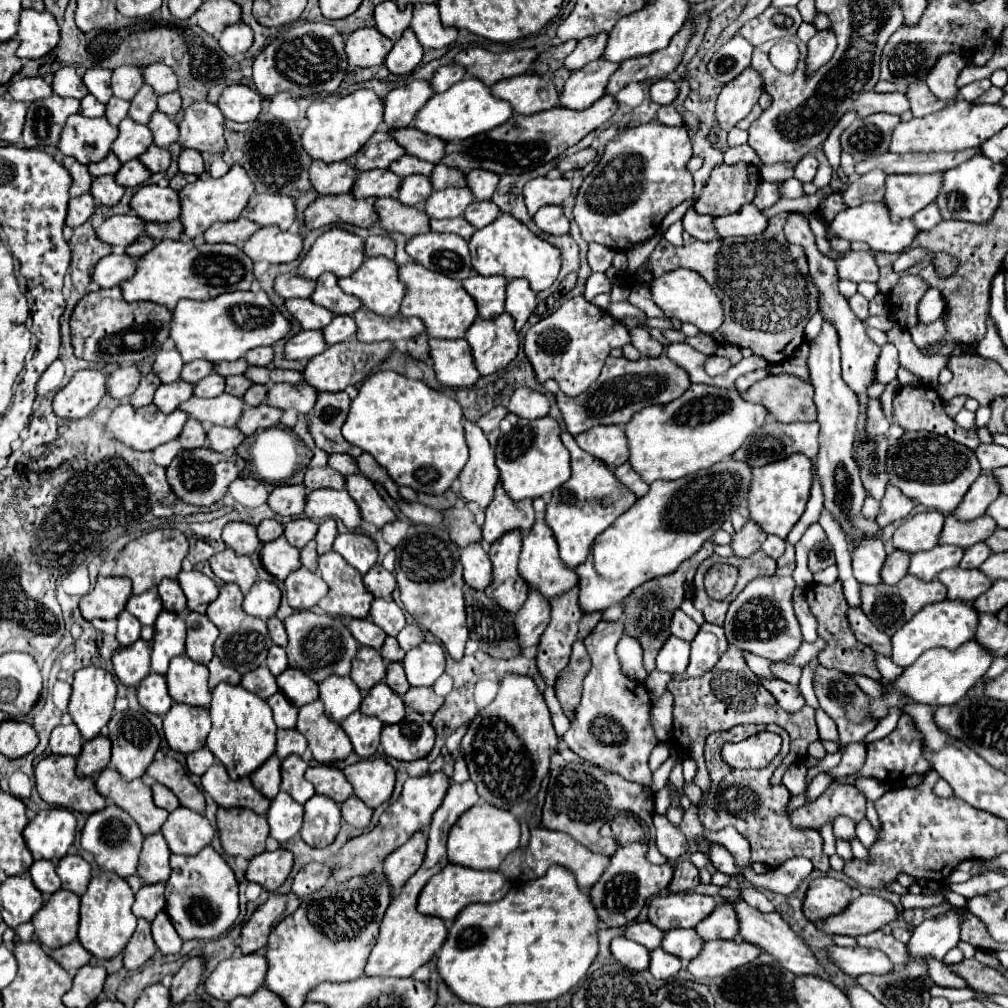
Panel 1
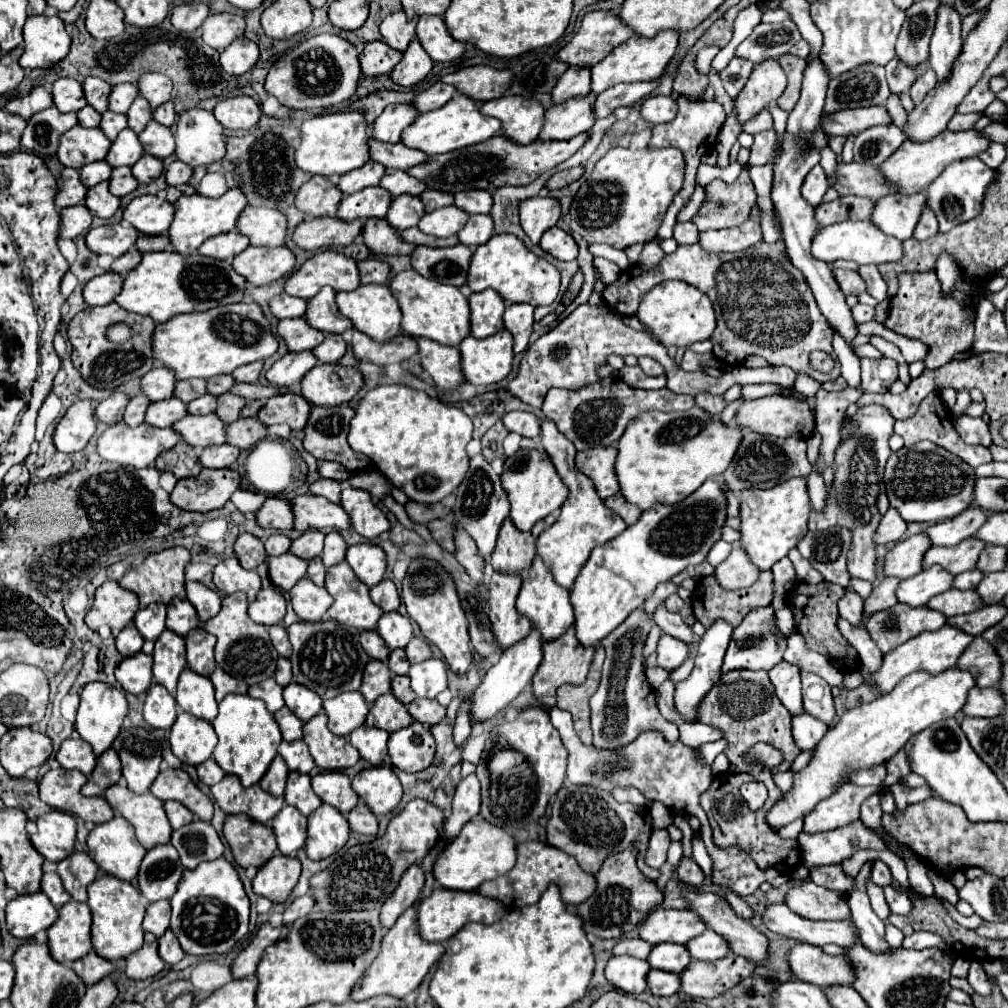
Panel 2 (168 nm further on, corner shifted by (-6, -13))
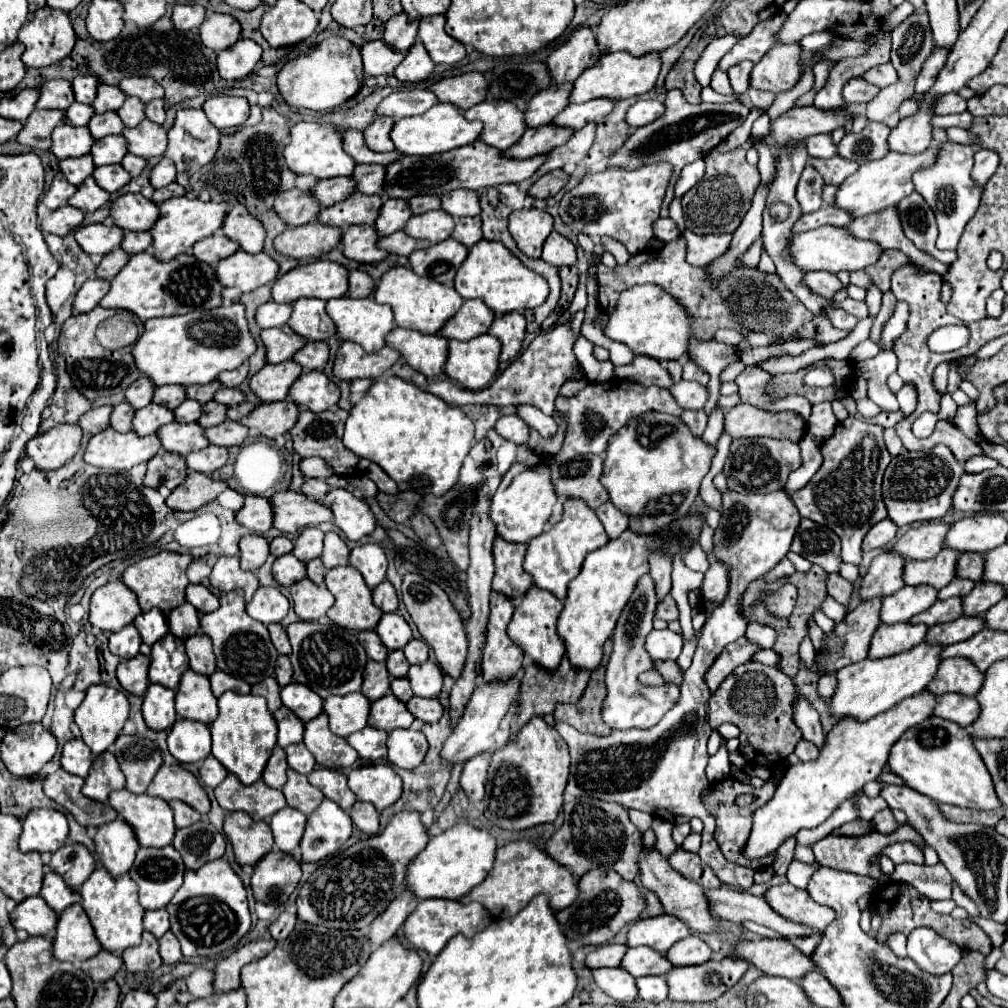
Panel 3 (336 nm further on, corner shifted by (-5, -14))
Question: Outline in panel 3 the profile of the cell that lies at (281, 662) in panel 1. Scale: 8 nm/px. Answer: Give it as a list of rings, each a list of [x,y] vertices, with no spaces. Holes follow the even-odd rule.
[[[279,656],[277,658],[277,668],[275,668],[275,678],[279,682],[279,686],[287,686],[291,682],[291,662],[287,656]]]

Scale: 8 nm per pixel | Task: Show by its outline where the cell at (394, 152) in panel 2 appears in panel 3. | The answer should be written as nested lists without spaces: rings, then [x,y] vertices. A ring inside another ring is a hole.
[[[345,130],[343,132],[343,148],[349,152],[349,156],[357,164],[383,164],[387,166],[389,162],[397,160],[401,154],[399,152],[373,152],[365,146],[363,134],[359,130]]]

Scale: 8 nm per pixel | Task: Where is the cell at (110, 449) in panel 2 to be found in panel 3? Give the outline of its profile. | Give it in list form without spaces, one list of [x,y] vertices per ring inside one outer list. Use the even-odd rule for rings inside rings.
[[[113,428],[93,436],[85,448],[83,460],[91,466],[113,468],[113,470],[131,470],[141,462],[149,462],[161,450],[157,434],[137,436],[135,432],[119,434]]]

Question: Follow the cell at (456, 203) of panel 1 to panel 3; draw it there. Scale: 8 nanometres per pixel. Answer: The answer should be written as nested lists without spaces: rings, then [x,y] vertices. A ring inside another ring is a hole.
[[[433,210],[427,214],[411,216],[409,222],[405,224],[403,232],[413,236],[415,240],[429,240],[431,244],[435,244],[435,242],[443,242],[451,236],[453,224],[455,222],[447,212]]]

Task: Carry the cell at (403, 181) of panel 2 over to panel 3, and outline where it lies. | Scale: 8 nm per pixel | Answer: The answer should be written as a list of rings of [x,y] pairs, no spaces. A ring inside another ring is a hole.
[[[357,164],[355,172],[355,190],[363,194],[383,194],[385,166],[381,164]]]

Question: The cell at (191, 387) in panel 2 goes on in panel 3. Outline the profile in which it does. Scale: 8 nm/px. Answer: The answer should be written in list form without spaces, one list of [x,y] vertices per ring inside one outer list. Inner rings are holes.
[[[161,386],[161,388],[155,388],[155,394],[153,394],[155,404],[165,404],[171,410],[177,408],[183,400],[185,400],[185,388],[177,388],[177,386]]]

